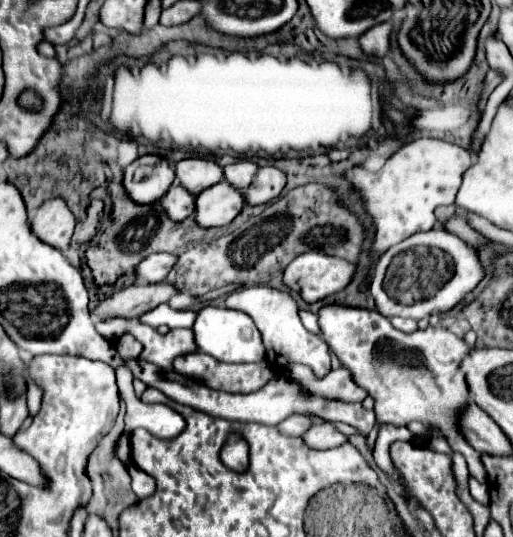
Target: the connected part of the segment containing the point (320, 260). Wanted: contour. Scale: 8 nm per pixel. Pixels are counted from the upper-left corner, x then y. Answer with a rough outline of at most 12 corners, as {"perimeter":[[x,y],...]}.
{"perimeter":[[308,252],[282,280],[314,304],[344,290],[354,264]]}

